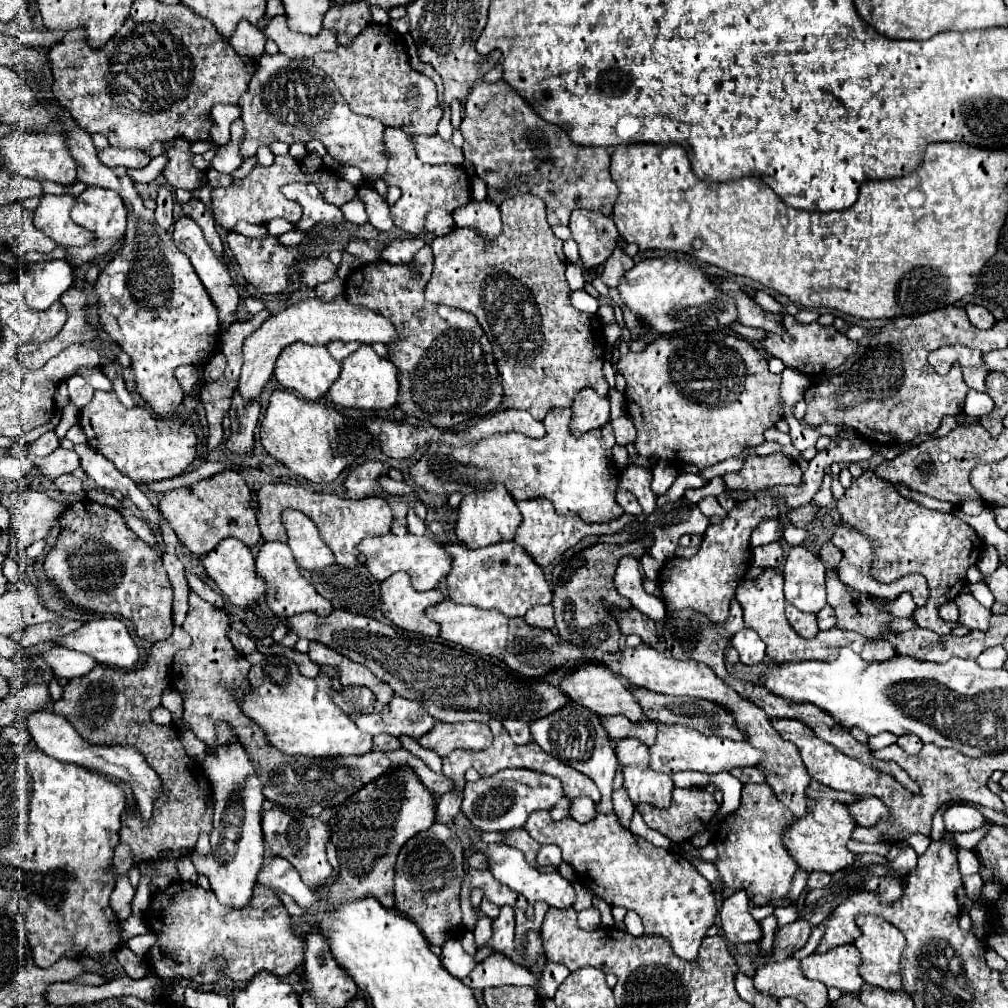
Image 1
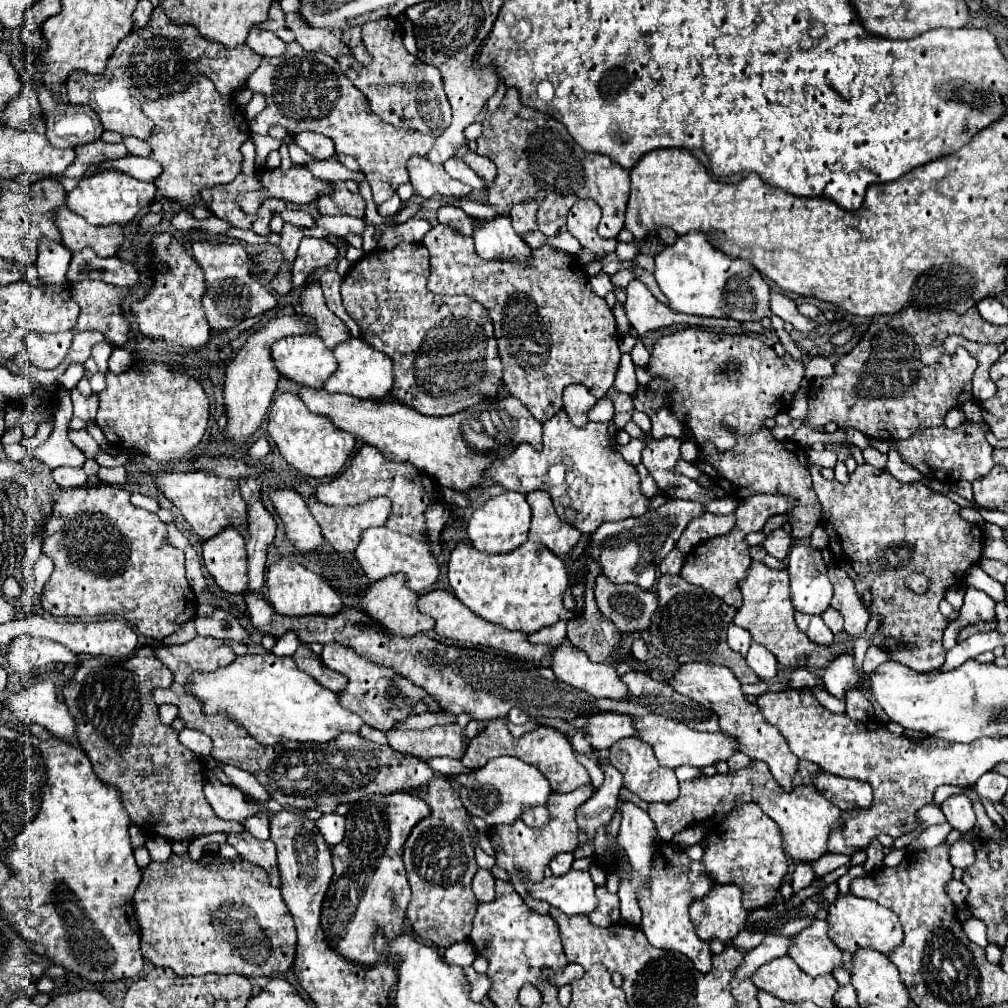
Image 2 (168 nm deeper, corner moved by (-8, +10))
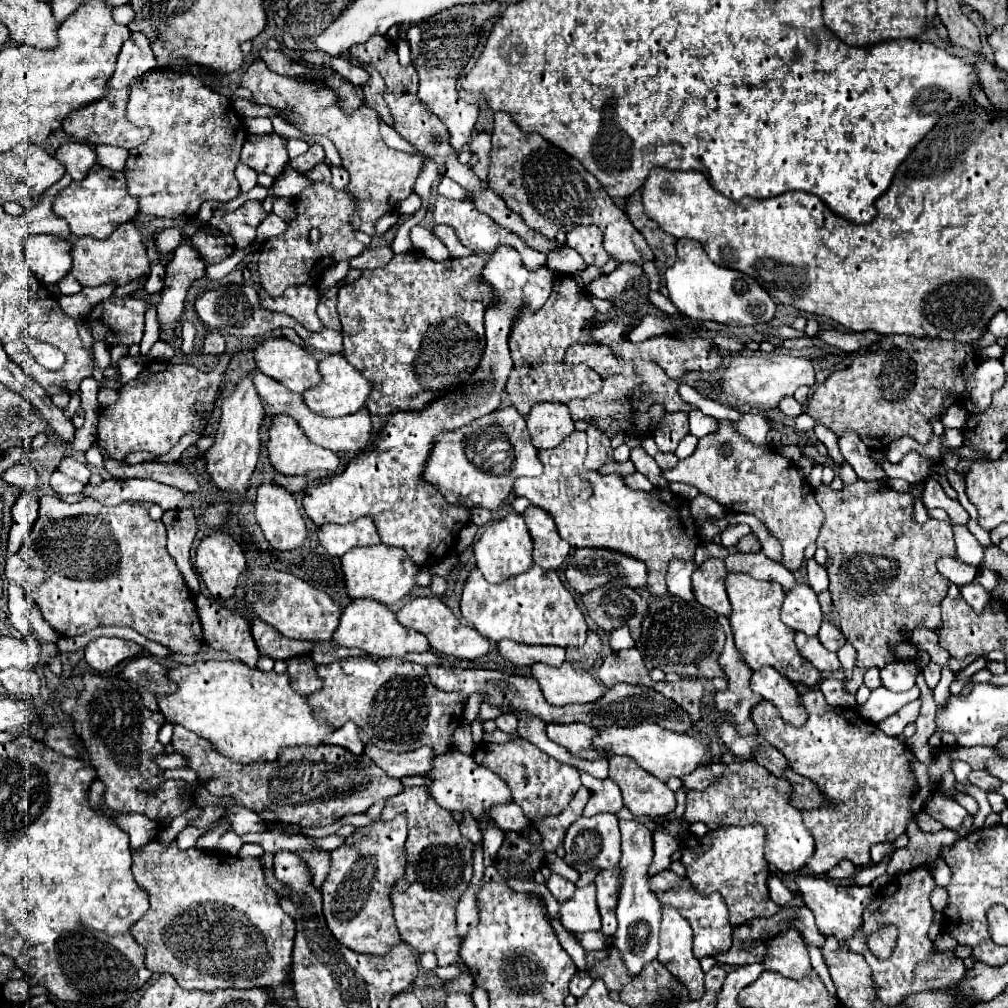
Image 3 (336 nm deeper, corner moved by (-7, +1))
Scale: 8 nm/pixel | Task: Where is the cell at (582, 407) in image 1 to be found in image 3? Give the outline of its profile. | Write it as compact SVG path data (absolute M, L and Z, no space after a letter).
M539 402L525 420L535 448L555 448L575 430L575 420L563 402Z

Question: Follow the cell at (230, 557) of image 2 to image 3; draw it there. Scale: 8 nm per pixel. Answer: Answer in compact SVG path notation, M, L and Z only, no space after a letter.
M213 532L197 546L195 566L209 592L219 600L227 600L235 594L239 576L245 570L245 556L233 536Z

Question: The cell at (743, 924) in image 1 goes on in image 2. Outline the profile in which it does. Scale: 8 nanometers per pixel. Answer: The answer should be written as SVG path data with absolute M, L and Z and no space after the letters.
M712 885L708 895L694 899L690 905L690 919L694 931L702 941L718 939L728 943L746 923L748 911L742 907L742 889L734 885Z

